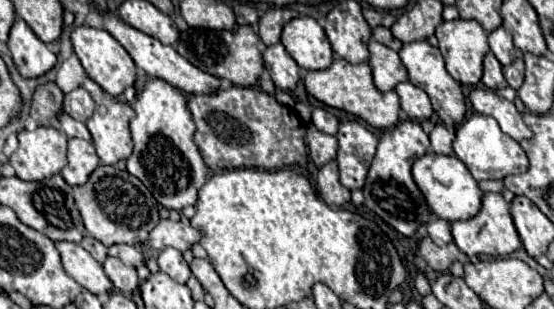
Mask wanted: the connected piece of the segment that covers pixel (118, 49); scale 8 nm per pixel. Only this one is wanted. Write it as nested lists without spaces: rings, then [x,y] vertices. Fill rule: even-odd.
[[[87,25],[75,27],[71,33],[71,43],[73,49],[85,69],[85,73],[109,95],[117,97],[119,93],[123,93],[125,87],[135,83],[135,63],[131,59],[131,55],[119,45],[119,41],[115,37],[111,37],[105,29],[93,29]]]

